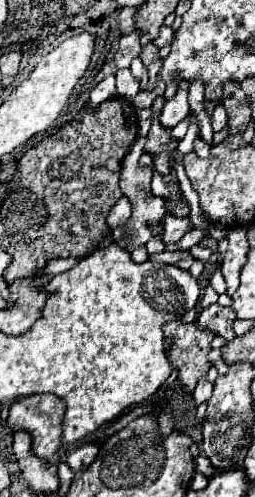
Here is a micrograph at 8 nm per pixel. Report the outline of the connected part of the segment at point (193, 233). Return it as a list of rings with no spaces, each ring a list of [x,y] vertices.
[[[194,228],[194,230],[190,230],[188,234],[184,234],[184,236],[176,242],[176,246],[178,246],[180,250],[182,250],[182,248],[186,248],[186,250],[188,250],[188,248],[192,248],[192,246],[200,240],[200,236],[202,236],[202,234],[204,234],[204,230],[196,230],[196,228]]]

